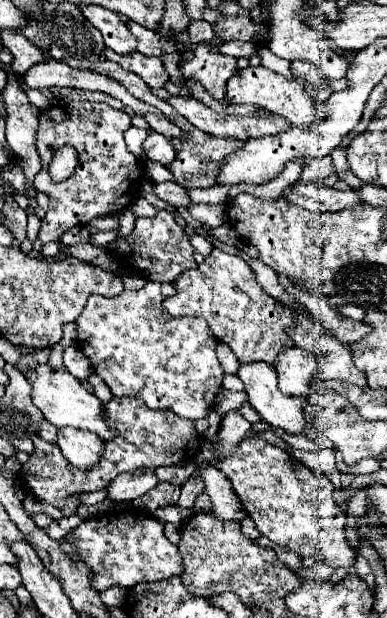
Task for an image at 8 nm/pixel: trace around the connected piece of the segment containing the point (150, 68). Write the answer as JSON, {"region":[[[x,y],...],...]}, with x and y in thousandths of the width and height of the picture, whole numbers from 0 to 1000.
{"region":[[[274,79],[274,92],[295,102],[310,102],[331,115],[362,121],[382,138],[393,141],[424,141],[434,134],[434,118],[424,115],[424,105],[403,92],[377,92],[367,86],[341,86],[341,89],[305,89],[284,79]]]}

